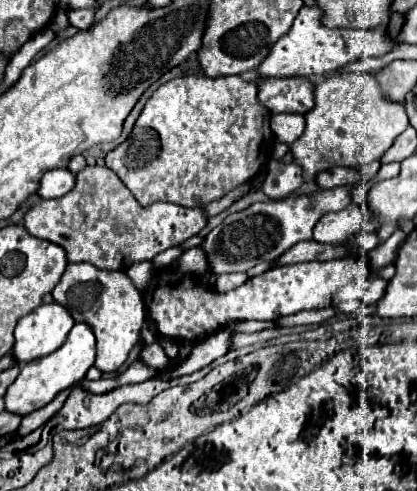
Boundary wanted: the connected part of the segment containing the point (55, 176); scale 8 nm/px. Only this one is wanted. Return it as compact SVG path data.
M52 169L42 175L40 189L36 191L42 199L56 199L66 195L74 187L74 175L68 169Z

